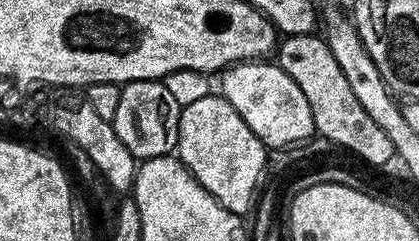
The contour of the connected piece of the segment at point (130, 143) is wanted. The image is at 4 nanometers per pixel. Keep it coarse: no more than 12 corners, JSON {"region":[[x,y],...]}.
{"region":[[163,80],[121,87],[113,122],[136,161],[179,147],[181,105]]}

